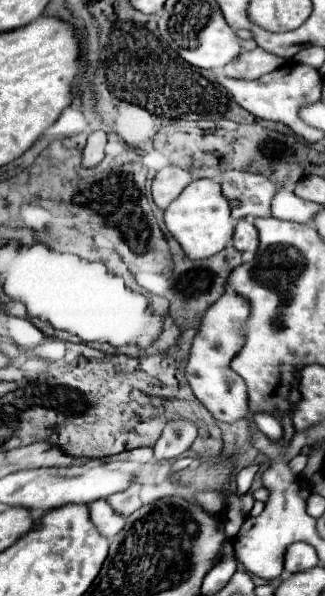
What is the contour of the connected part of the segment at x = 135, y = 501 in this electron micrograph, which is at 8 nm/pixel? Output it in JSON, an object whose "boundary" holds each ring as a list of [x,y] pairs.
{"boundary":[[[132,484],[128,490],[108,496],[106,502],[108,502],[108,504],[112,506],[112,510],[116,510],[118,514],[130,516],[132,512],[136,512],[136,510],[142,506],[138,492],[140,492],[140,484]]]}

